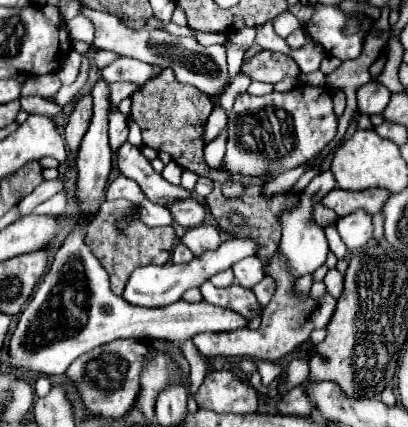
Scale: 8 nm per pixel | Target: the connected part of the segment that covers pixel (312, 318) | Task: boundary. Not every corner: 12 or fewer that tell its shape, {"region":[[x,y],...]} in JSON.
{"region":[[281,253],[259,329],[199,333],[205,357],[279,361],[325,327],[335,299],[295,299]]}

